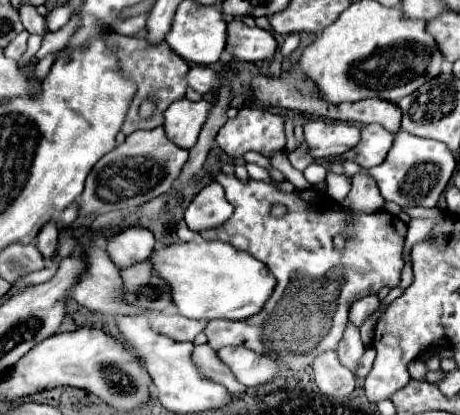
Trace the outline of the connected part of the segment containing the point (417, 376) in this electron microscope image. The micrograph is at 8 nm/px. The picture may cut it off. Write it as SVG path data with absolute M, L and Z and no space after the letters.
M412 360L408 364L408 372L410 372L410 376L414 380L424 380L424 376L426 376L426 364L422 360Z

